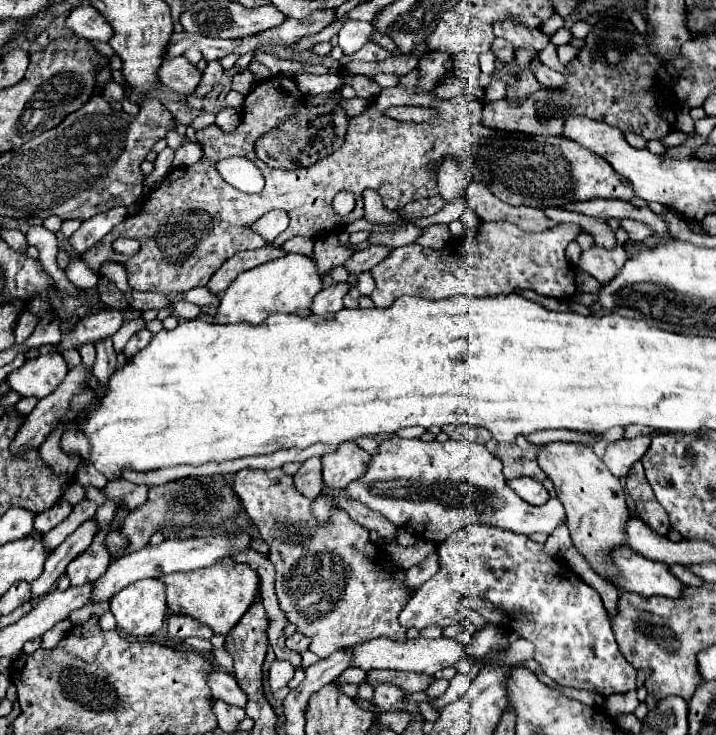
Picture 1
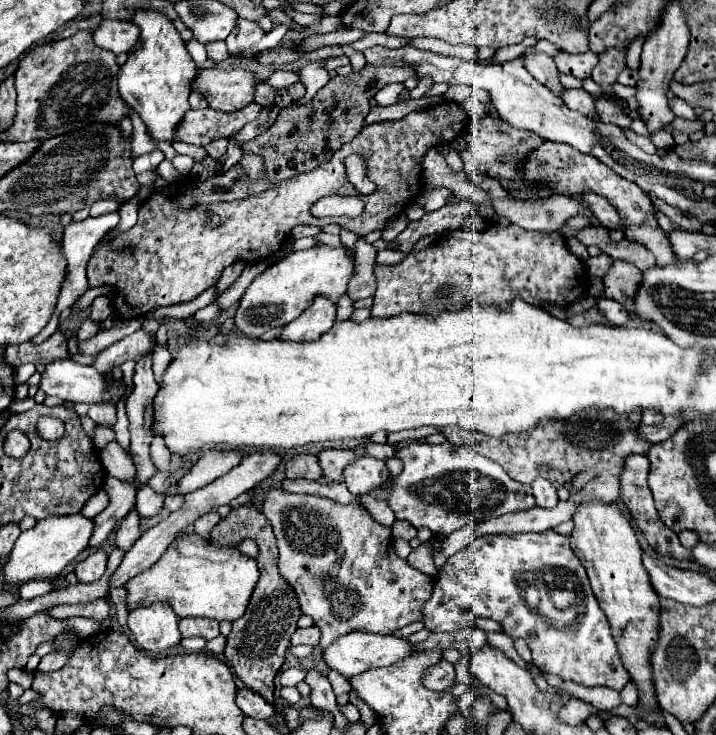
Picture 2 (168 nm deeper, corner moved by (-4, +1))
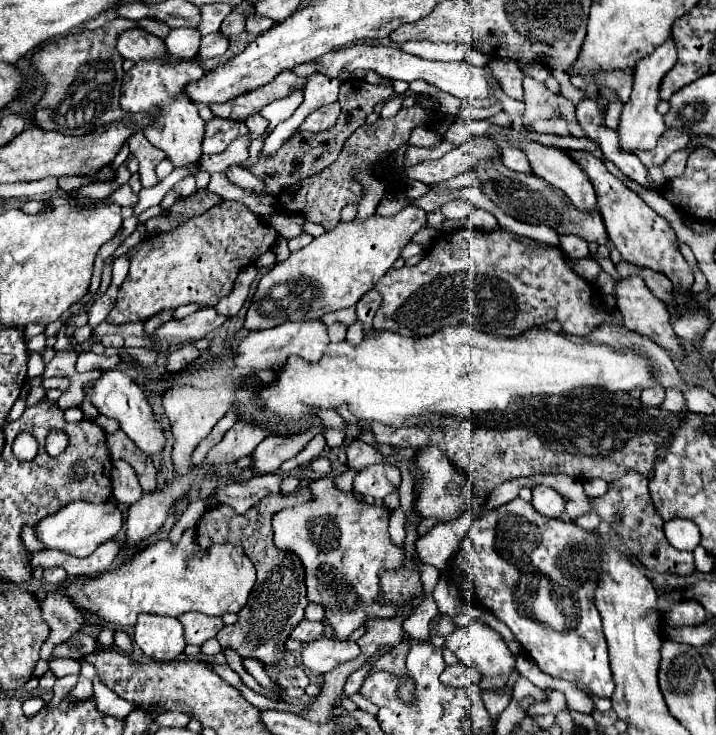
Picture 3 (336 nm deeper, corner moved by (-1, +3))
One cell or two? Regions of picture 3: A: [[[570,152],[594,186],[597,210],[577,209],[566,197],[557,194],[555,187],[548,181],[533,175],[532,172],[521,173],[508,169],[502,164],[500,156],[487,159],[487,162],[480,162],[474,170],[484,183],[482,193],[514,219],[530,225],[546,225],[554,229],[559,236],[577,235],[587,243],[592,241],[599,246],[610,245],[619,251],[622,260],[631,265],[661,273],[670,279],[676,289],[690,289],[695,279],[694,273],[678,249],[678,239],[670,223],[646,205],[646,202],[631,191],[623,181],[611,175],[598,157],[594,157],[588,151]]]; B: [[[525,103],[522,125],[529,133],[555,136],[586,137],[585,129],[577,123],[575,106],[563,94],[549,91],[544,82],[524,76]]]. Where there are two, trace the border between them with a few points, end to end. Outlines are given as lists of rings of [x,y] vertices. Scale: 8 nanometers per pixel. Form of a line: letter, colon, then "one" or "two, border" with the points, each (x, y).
A: two, border (598, 209), (605, 227), (609, 244)
B: two, border (526, 128), (535, 120), (559, 115), (567, 123), (569, 134)

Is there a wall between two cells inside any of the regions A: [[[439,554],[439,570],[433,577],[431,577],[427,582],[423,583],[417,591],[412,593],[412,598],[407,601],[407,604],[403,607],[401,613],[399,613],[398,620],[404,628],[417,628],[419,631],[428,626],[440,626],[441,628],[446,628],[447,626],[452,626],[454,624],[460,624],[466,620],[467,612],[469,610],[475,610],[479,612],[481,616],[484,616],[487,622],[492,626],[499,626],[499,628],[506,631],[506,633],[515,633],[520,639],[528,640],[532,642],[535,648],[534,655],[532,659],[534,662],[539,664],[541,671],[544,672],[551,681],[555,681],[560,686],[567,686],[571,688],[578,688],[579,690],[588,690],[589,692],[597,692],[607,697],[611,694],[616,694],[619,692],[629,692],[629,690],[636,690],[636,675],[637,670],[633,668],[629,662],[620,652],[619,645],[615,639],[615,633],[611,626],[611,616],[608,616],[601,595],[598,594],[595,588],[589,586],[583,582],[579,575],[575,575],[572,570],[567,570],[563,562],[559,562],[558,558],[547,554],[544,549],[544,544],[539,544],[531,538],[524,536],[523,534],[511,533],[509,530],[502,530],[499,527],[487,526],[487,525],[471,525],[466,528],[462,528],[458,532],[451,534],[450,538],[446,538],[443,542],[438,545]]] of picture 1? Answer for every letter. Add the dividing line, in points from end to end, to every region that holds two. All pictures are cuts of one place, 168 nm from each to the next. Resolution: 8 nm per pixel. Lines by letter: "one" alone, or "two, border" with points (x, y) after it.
A: one

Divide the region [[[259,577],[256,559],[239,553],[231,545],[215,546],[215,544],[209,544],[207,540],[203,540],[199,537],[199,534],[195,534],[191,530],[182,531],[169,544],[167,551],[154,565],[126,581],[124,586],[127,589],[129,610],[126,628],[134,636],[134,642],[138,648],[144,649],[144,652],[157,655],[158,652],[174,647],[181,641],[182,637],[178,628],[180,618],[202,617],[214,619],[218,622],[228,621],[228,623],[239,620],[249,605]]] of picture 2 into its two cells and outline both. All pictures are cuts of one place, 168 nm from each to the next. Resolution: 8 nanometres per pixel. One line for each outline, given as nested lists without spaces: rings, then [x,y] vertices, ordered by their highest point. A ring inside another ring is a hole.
[[[187,530],[182,531],[180,532],[180,534],[178,534],[178,537],[169,544],[169,548],[167,549],[167,551],[165,551],[163,556],[159,558],[154,563],[154,565],[151,565],[151,567],[148,567],[147,570],[142,571],[142,573],[139,573],[138,575],[135,575],[135,577],[132,577],[132,579],[129,579],[129,581],[126,581],[126,585],[124,586],[125,589],[127,589],[128,610],[134,609],[134,607],[138,607],[138,605],[147,606],[152,605],[152,603],[163,602],[171,605],[173,611],[175,611],[175,613],[180,618],[202,617],[206,619],[214,619],[218,622],[228,621],[228,623],[232,623],[235,620],[239,620],[239,618],[243,616],[243,614],[245,613],[245,610],[249,605],[249,601],[253,593],[253,590],[255,589],[255,586],[258,583],[259,577],[260,573],[256,565],[256,559],[239,553],[239,551],[235,550],[235,548],[232,548],[231,545],[215,546],[215,544],[213,543],[209,544],[207,540],[203,540],[203,538],[199,537],[199,534],[195,534],[193,531]]]
[[[163,602],[134,607],[129,610],[126,628],[134,636],[135,645],[144,652],[157,655],[181,641],[180,617],[171,605]]]

